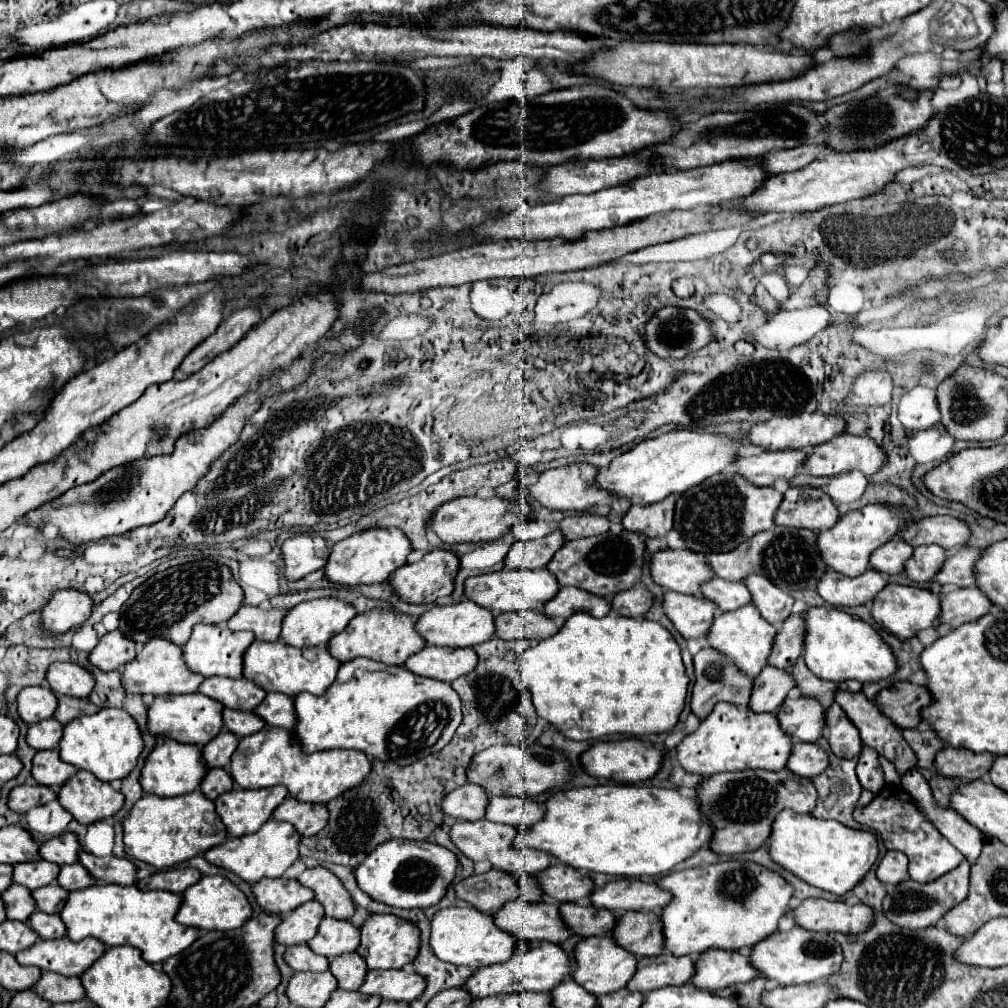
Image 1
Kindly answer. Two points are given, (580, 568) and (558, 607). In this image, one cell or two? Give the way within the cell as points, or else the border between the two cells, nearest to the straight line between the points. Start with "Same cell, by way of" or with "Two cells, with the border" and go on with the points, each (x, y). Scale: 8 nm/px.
Two cells, with the border (560, 587), (574, 586), (575, 588), (581, 588), (581, 590), (586, 590), (591, 594), (602, 596), (603, 598), (606, 598), (608, 601), (610, 601)

